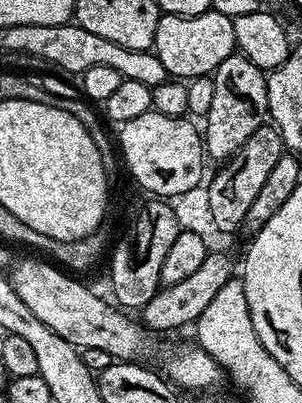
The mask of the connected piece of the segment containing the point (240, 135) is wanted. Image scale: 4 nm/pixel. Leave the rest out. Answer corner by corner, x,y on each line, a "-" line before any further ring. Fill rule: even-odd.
238,51
219,64
212,74
214,81
213,104
204,118
202,136
205,152
212,160
228,160
250,139
250,135
265,124
268,114
268,80
265,72
256,64
250,63

